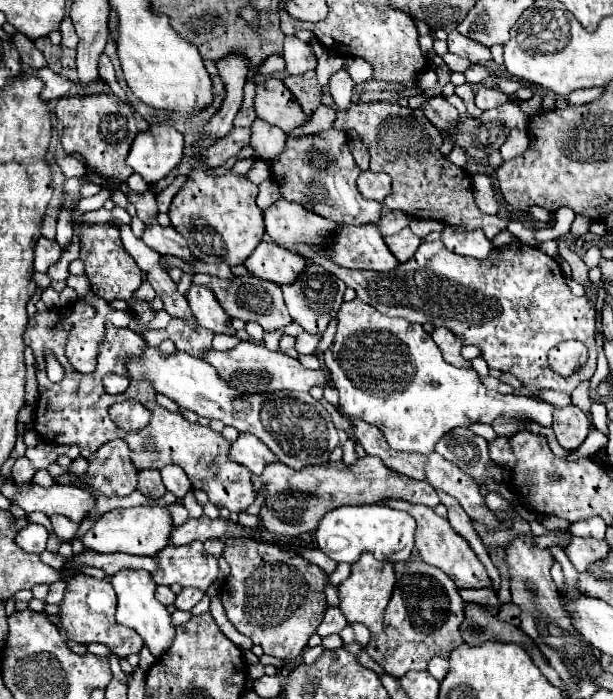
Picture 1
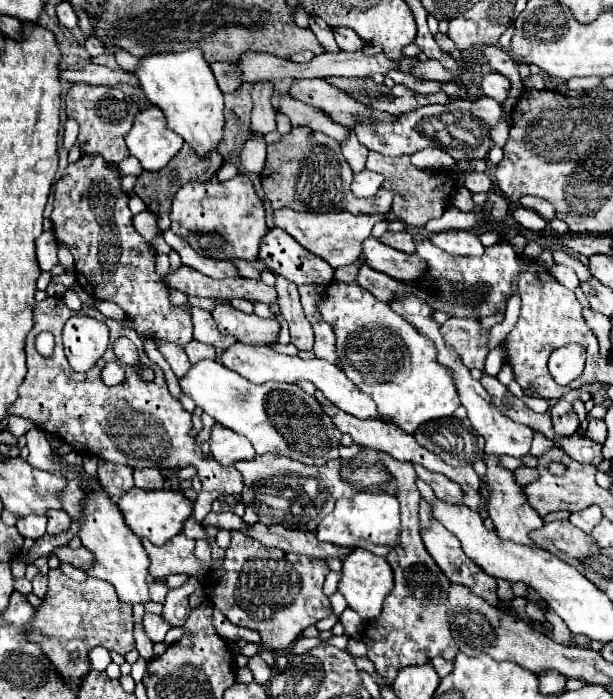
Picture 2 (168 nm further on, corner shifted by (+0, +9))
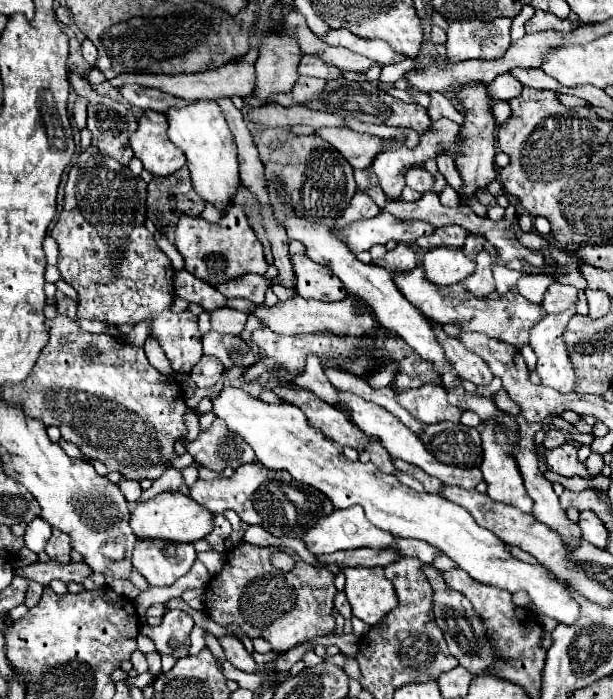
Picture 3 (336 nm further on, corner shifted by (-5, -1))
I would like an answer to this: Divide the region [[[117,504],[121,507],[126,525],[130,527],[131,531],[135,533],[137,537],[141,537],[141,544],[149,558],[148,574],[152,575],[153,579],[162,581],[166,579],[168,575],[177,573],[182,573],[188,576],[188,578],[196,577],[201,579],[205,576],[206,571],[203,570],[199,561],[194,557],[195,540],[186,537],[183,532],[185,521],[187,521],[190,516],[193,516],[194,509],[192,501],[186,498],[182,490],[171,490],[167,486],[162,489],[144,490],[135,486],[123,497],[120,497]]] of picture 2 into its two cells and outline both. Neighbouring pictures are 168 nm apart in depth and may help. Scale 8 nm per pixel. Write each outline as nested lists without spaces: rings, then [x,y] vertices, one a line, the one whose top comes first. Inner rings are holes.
[[[167,486],[162,489],[144,490],[132,487],[128,493],[117,501],[121,507],[126,525],[141,539],[148,539],[154,545],[164,545],[183,532],[185,521],[193,516],[193,503],[186,498],[182,490],[171,490]]]
[[[179,533],[164,545],[154,545],[148,539],[141,539],[143,549],[149,558],[148,574],[162,581],[168,575],[184,574],[189,577],[203,578],[205,570],[194,557],[195,540]]]

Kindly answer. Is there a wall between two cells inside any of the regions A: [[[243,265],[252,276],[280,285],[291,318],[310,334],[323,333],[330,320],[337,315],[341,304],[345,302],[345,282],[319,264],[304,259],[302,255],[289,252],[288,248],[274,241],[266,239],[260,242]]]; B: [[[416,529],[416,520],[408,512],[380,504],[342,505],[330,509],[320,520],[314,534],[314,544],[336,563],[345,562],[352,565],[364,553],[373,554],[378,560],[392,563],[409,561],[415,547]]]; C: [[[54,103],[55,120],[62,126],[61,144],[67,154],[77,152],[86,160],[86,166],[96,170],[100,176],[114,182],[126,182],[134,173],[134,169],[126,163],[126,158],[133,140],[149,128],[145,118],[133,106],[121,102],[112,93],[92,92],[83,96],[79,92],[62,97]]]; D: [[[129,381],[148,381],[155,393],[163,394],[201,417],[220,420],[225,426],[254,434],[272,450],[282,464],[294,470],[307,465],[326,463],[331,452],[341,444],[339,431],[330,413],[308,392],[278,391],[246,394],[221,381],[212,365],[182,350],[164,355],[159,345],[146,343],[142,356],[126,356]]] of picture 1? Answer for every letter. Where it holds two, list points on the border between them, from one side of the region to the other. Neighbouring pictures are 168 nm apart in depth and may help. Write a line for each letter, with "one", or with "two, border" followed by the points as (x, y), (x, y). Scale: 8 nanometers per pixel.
A: two, border (308, 260), (293, 281), (283, 282), (280, 285)
B: one
C: one
D: one

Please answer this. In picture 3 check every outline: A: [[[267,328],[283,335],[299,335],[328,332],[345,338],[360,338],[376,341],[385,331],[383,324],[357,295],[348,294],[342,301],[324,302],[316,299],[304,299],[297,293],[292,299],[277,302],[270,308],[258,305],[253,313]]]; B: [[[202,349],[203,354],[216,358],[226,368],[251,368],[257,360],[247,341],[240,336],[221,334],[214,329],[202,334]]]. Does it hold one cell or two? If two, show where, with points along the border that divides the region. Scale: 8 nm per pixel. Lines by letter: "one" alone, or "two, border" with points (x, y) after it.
A: one
B: one

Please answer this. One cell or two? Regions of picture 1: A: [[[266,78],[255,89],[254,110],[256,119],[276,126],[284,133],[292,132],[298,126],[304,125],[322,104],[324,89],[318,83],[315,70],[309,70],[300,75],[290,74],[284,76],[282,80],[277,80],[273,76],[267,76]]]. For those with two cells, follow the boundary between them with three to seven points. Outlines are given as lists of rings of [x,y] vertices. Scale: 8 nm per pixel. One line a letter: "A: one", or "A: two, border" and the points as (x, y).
A: two, border (282, 80), (283, 85), (293, 96), (302, 112), (308, 117)

